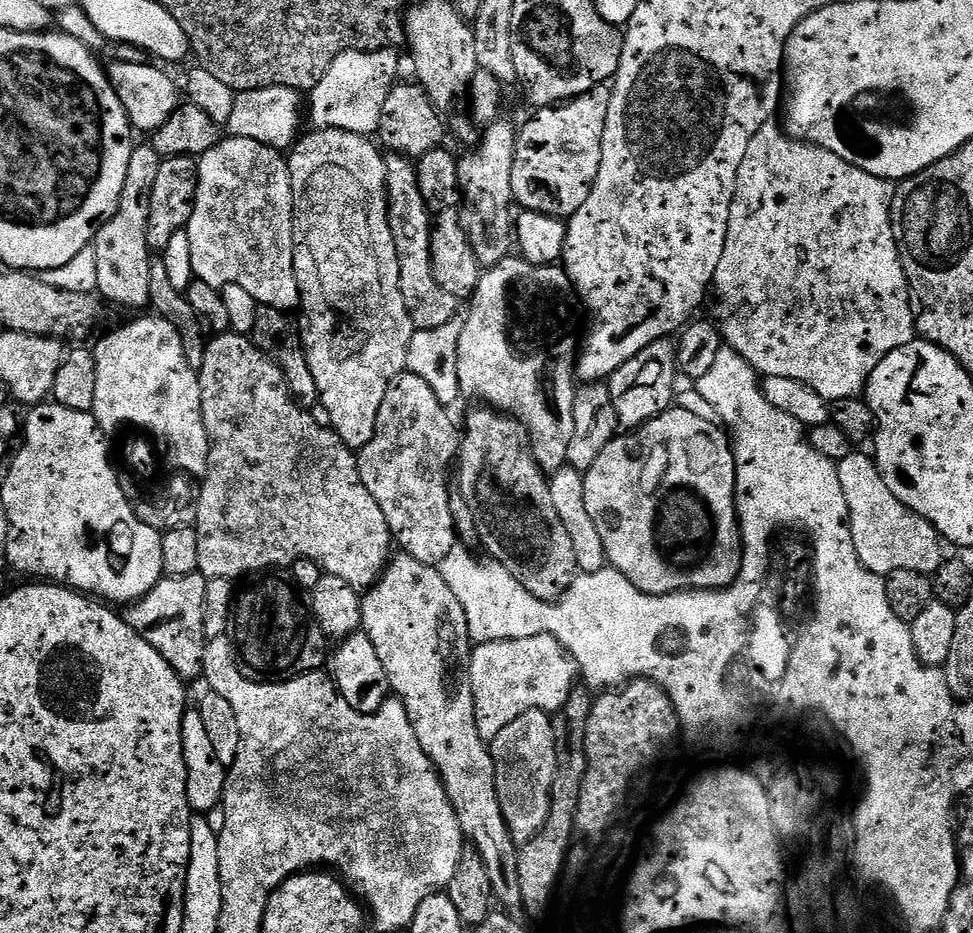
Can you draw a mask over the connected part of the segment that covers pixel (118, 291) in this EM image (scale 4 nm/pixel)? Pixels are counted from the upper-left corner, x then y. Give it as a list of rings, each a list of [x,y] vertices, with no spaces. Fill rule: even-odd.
[[[137,143],[130,154],[130,167],[126,170],[126,183],[118,210],[98,231],[94,247],[98,254],[98,286],[96,292],[105,301],[121,304],[124,308],[144,308],[150,304],[150,266],[154,259],[148,247],[148,219],[150,198],[154,194],[154,181],[162,157],[151,143]]]

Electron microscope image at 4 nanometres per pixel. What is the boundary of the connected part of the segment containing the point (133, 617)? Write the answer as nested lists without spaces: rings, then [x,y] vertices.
[[[199,570],[185,576],[164,576],[140,600],[123,609],[124,621],[136,631],[170,666],[181,680],[191,682],[204,671],[204,651],[209,640],[204,629],[204,602],[209,579]]]

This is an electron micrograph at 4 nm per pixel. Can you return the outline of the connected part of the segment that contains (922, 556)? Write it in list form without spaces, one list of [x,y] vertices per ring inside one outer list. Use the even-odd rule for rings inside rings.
[[[854,450],[838,461],[836,469],[838,482],[842,482],[842,494],[846,494],[848,525],[860,561],[871,572],[883,577],[894,570],[935,574],[946,559],[940,533],[925,516],[911,512],[901,500],[890,494],[890,486],[886,486],[875,459],[869,453],[867,456],[860,450]]]

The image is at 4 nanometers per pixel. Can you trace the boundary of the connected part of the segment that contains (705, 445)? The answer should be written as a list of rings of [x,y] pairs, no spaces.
[[[673,406],[662,415],[654,417],[649,424],[644,424],[641,428],[629,431],[627,434],[617,434],[606,446],[606,450],[602,450],[602,454],[598,454],[598,459],[595,460],[594,466],[590,466],[590,470],[584,473],[586,511],[590,513],[590,518],[594,518],[594,526],[598,526],[598,534],[602,534],[602,546],[604,547],[607,563],[611,567],[617,568],[622,574],[626,574],[630,578],[630,582],[634,582],[637,588],[643,588],[645,592],[663,594],[665,592],[687,592],[694,588],[725,588],[726,585],[733,584],[740,573],[740,567],[744,561],[744,539],[740,536],[740,518],[736,515],[736,463],[732,453],[732,441],[719,423],[709,420],[704,416],[699,416],[696,412],[687,412],[684,408]]]

